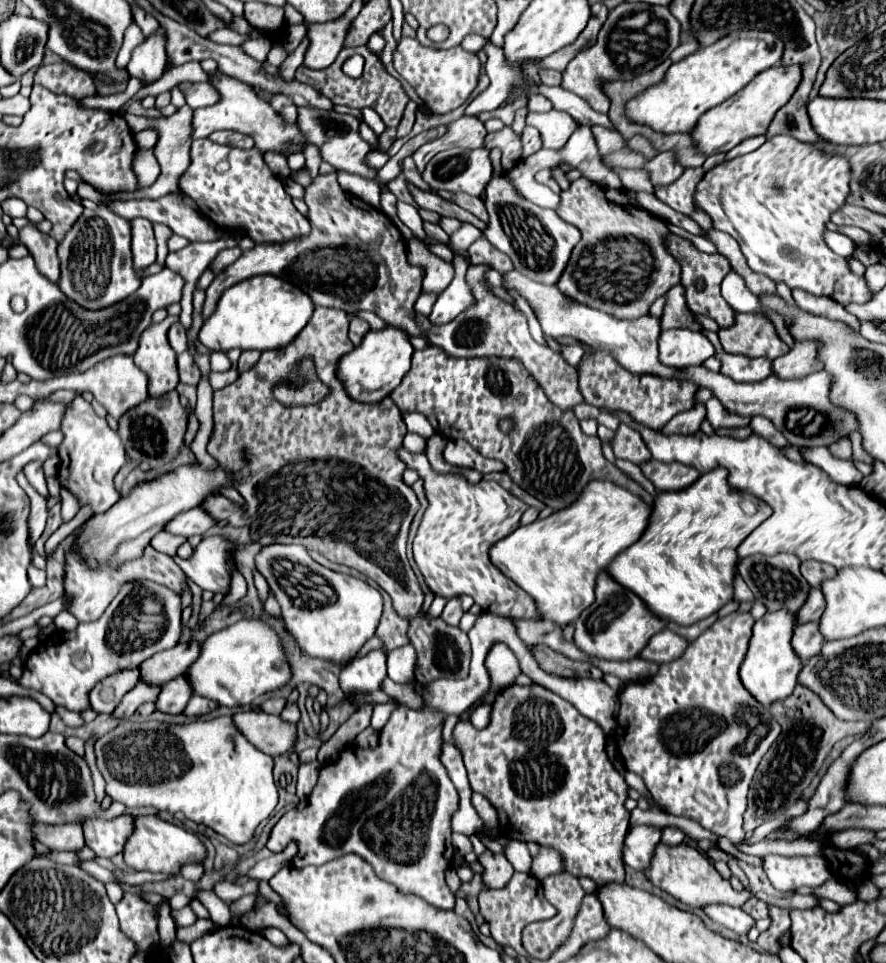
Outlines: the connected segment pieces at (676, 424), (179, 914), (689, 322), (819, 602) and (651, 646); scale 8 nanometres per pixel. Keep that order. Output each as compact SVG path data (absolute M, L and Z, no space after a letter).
M704 404L694 406L690 412L682 412L678 416L674 416L660 432L662 434L694 434L700 430L700 422L706 418L706 408Z
M184 906L182 910L172 910L172 918L174 918L176 926L190 926L196 922L196 914L192 912L190 906Z
M680 284L670 288L670 292L666 292L664 298L666 298L666 304L664 304L662 318L660 318L660 328L662 330L670 330L670 328L702 330L702 326L692 318L692 312L686 308L684 288Z
M812 588L810 594L808 594L806 604L804 604L804 606L798 610L798 614L796 614L796 616L798 616L798 624L820 620L824 608L826 608L826 598L824 598L822 590L820 590L820 588Z
M662 630L658 636L652 636L652 640L646 644L646 648L638 654L642 660L650 660L656 664L666 664L670 660L676 660L686 650L688 640L674 634L672 630Z

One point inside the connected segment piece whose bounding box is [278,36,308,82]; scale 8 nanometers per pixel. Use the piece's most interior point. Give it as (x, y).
(286, 71)

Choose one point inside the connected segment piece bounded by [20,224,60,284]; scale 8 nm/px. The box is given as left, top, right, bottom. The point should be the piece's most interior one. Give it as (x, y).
(43, 248)

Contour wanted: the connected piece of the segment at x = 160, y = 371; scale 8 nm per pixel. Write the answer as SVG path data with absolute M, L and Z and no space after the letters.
M166 316L160 324L152 324L142 334L142 344L134 354L136 366L148 374L150 398L162 398L178 386L176 352L168 342L168 328L176 320L176 316Z

